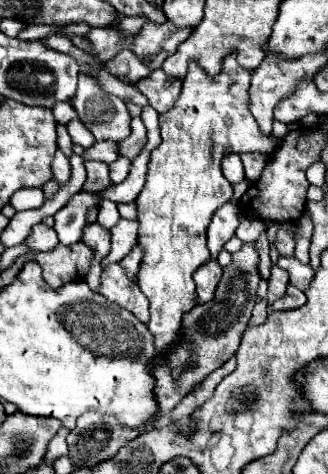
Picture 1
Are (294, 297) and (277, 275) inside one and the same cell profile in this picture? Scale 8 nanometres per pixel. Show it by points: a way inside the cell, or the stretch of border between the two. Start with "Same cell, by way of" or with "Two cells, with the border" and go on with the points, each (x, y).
Two cells, with the border (270, 306), (276, 300), (278, 300), (278, 298), (284, 296), (289, 283)

